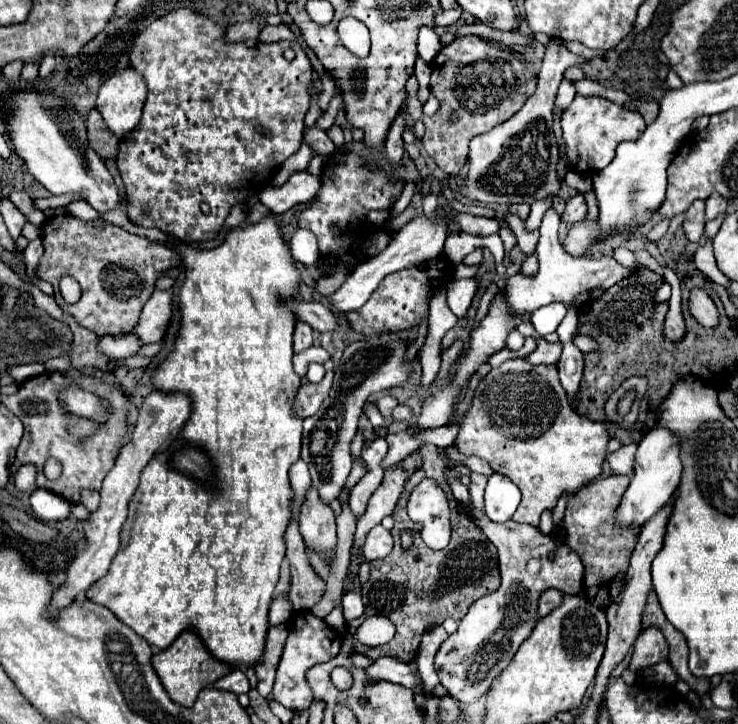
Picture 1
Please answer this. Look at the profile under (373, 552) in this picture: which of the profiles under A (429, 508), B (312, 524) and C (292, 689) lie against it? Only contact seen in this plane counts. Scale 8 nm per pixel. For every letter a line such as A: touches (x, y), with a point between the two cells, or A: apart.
A: apart
B: apart
C: apart

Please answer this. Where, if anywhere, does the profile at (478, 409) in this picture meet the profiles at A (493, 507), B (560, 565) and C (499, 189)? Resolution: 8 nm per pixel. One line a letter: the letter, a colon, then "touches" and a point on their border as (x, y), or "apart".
A: touches (516, 486)
B: touches (524, 524)
C: apart

